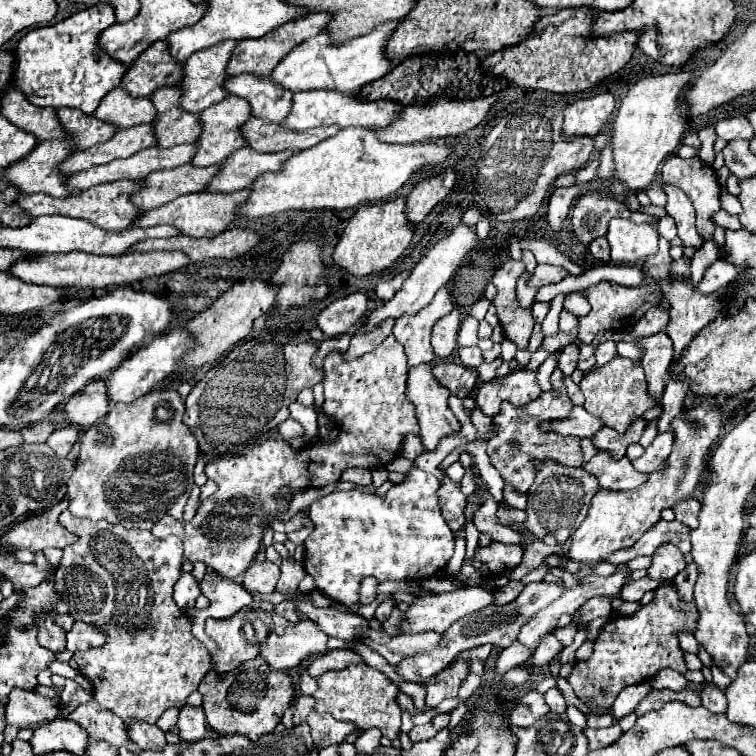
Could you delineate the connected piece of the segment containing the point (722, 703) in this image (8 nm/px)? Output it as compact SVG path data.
M715 684L705 686L701 690L701 700L703 700L703 706L713 714L723 714L727 710L727 698L721 690L715 688Z

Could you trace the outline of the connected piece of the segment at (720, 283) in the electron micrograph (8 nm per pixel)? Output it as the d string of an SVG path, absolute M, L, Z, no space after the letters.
M715 260L715 262L707 268L703 280L695 286L695 290L697 290L697 292L703 292L703 294L711 294L711 292L715 292L715 290L719 290L719 288L731 284L731 282L737 278L737 274L743 272L743 270L745 270L745 266L733 266L733 264L729 264L729 262Z

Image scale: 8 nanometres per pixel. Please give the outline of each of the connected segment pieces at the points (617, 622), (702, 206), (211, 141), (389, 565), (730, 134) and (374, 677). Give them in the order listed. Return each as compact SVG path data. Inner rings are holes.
M663 582L653 600L641 606L631 616L611 618L595 640L595 650L589 660L575 662L567 682L573 686L575 694L583 702L591 702L595 708L611 708L617 694L631 684L649 682L661 668L673 668L685 674L687 664L683 660L683 650L679 646L679 632L693 634L697 630L697 608L693 602L685 602L673 582Z
M671 156L671 158L667 158L667 162L661 168L661 178L665 184L673 184L687 194L687 198L693 202L693 206L697 210L697 232L699 232L699 236L703 240L713 240L713 230L715 230L713 214L721 210L721 204L719 204L721 188L719 188L715 170L709 164L705 164L699 156L693 156L689 160L683 160L679 156Z
M227 96L223 98L221 102L217 102L215 106L209 106L207 110L201 112L201 122L203 122L203 132L201 132L201 138L197 140L197 146L199 146L199 154L191 160L193 166L211 166L211 164L219 164L223 162L231 152L239 150L239 148L245 148L247 146L247 140L245 136L241 134L241 128L243 124L251 118L251 106L239 98L239 96Z
M411 468L401 484L391 486L385 496L365 490L331 492L311 504L311 522L315 530L305 540L305 572L313 576L315 586L329 598L351 606L359 600L359 584L365 576L383 580L425 580L443 570L453 554L453 534L439 514L439 480L419 468Z
M741 116L719 120L715 124L715 130L717 130L717 136L723 138L725 142L731 142L733 138L743 138L743 140L751 140L753 138L751 124L747 120L743 120Z
M351 664L339 672L327 672L317 680L315 712L331 714L337 720L351 722L359 730L379 728L389 740L395 740L401 726L401 708L397 704L397 686L379 670L367 664Z

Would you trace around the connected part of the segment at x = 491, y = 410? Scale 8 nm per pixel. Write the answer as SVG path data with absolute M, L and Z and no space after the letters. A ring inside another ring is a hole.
M521 368L507 374L505 378L481 384L475 392L475 400L481 412L493 418L499 414L501 402L507 400L515 408L523 408L531 400L537 400L539 394L541 394L541 388L537 384L537 372Z

